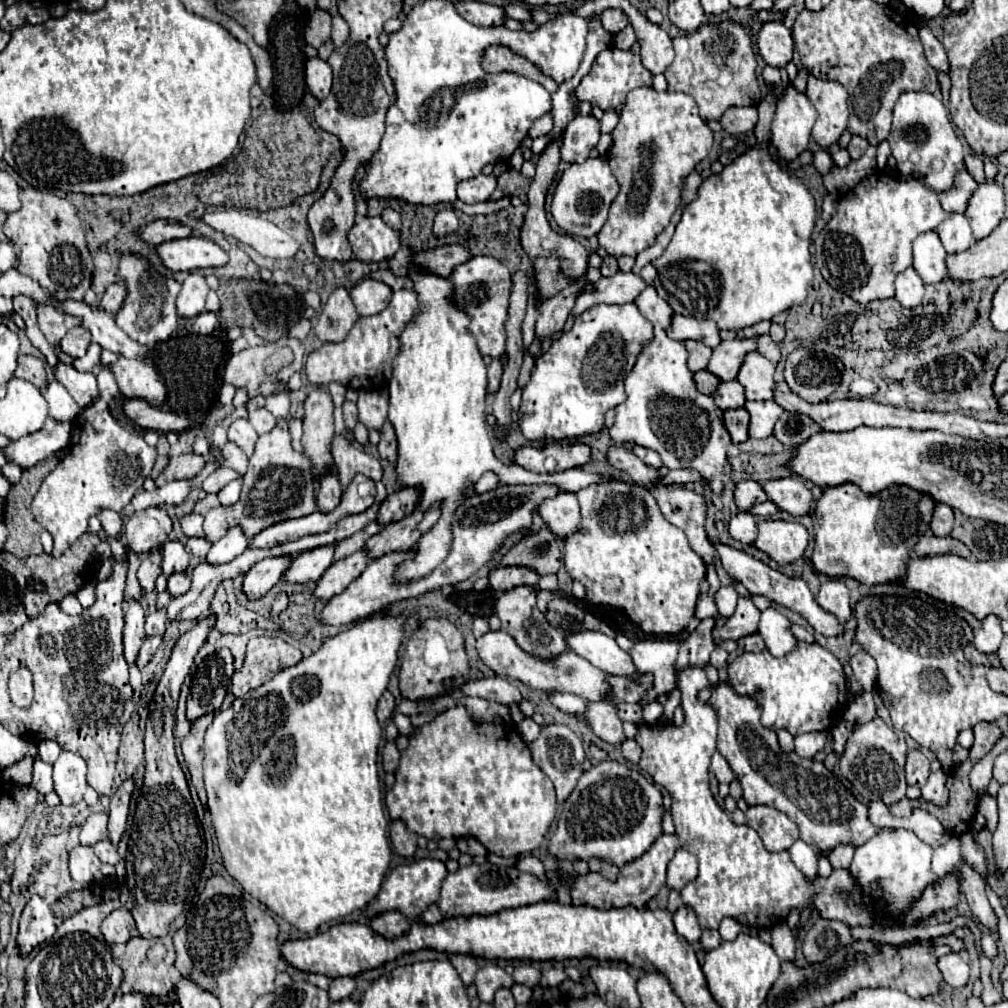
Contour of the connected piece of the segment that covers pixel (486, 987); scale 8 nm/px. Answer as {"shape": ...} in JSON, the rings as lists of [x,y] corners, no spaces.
{"shape":[[[488,964],[488,966],[482,966],[476,974],[476,990],[478,990],[478,998],[482,1002],[492,1002],[494,1000],[494,992],[502,986],[506,988],[512,988],[514,980],[510,974],[506,974],[500,966],[496,964]]]}

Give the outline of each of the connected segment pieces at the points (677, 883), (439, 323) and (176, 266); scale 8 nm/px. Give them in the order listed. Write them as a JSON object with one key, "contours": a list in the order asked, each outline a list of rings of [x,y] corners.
{"contours":[[[[678,848],[674,858],[668,864],[666,886],[680,892],[688,882],[692,882],[696,878],[696,874],[698,874],[698,860],[690,852]]],[[[402,246],[398,254],[388,260],[388,268],[394,270],[394,274],[410,274],[410,278],[414,278],[414,290],[420,298],[420,310],[414,322],[402,332],[402,350],[394,360],[388,420],[398,436],[398,460],[394,470],[400,486],[420,488],[418,510],[428,510],[438,502],[440,518],[412,546],[414,558],[404,560],[396,568],[394,580],[400,584],[428,576],[448,556],[454,512],[468,498],[478,478],[488,470],[500,470],[500,480],[508,484],[556,484],[568,492],[578,492],[590,484],[622,480],[610,474],[582,472],[580,468],[570,468],[558,474],[538,474],[522,466],[504,466],[494,456],[486,430],[487,366],[478,352],[476,338],[468,334],[466,326],[470,318],[454,306],[454,286],[450,280],[426,274],[424,270],[412,272],[412,256],[414,252]]],[[[200,234],[162,242],[154,246],[154,252],[162,260],[162,264],[172,272],[218,268],[228,262],[228,254],[216,242]]]]}

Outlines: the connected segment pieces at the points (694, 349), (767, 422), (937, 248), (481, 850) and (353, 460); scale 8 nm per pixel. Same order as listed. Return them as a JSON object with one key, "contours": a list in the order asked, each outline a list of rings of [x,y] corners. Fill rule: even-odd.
{"contours":[[[[686,340],[684,346],[688,350],[688,368],[690,368],[690,372],[704,370],[706,368],[706,362],[710,360],[712,350],[706,344],[698,342],[698,340]]],[[[764,400],[764,402],[746,402],[744,408],[750,414],[750,426],[748,434],[752,438],[768,438],[774,432],[774,424],[784,412],[776,402]]],[[[924,232],[914,240],[914,270],[924,284],[946,278],[946,252],[936,232]]],[[[460,838],[456,846],[460,852],[466,852],[470,856],[486,856],[486,848],[476,838]]],[[[344,436],[334,438],[332,454],[334,454],[334,464],[338,470],[338,478],[340,478],[343,492],[346,490],[346,486],[352,482],[354,474],[358,474],[358,472],[366,474],[374,482],[378,482],[382,478],[380,462],[374,460],[372,456],[368,456],[366,452],[354,448]]]]}

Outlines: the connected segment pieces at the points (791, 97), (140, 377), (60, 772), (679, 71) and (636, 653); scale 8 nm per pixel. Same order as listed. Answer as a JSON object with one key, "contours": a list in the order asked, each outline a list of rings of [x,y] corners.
{"contours":[[[[792,84],[780,90],[772,120],[772,144],[780,150],[782,158],[794,160],[808,148],[816,116],[816,108],[804,92],[796,90]]],[[[120,356],[116,364],[110,364],[110,368],[118,378],[120,390],[124,394],[128,392],[128,398],[140,398],[152,406],[160,406],[164,402],[166,386],[152,364]]],[[[62,752],[54,762],[54,790],[62,804],[78,804],[86,792],[86,762],[74,752]]],[[[732,20],[706,22],[696,32],[674,38],[674,50],[676,58],[664,72],[668,90],[692,96],[704,120],[720,120],[730,106],[756,106],[760,102],[756,58],[742,24]]],[[[642,640],[634,644],[629,654],[637,668],[641,668],[642,672],[652,673],[655,677],[653,687],[639,703],[645,706],[657,697],[670,696],[670,692],[674,690],[674,680],[676,680],[678,642]]]]}

